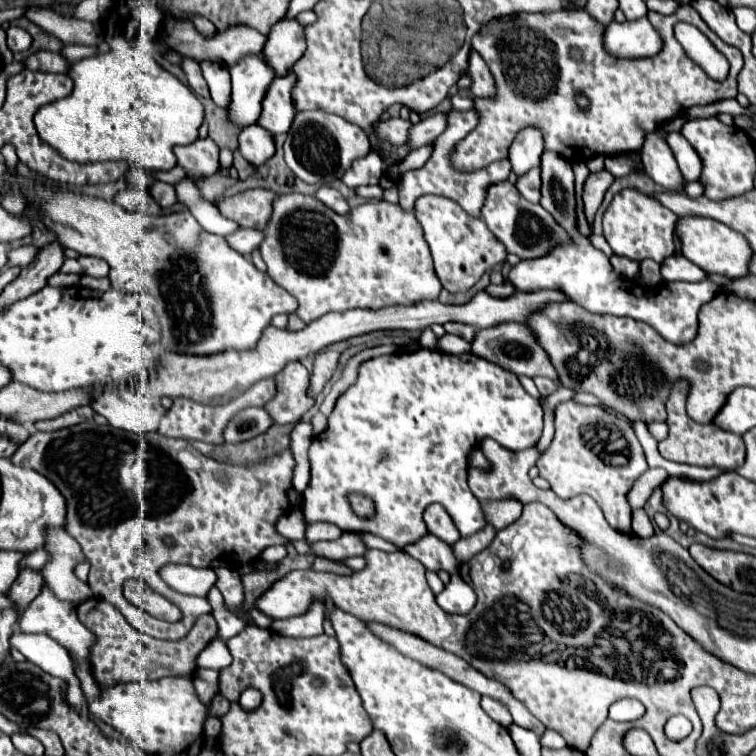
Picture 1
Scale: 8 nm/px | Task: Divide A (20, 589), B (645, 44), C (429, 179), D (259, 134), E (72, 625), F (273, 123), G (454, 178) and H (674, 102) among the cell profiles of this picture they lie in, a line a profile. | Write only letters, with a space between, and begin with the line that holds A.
A
B
C G
D
E
F
H

